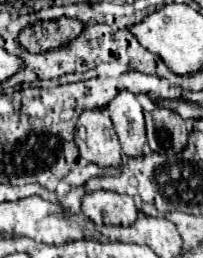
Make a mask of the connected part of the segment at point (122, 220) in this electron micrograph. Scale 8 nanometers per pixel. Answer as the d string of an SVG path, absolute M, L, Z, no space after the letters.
M102 190L84 196L82 212L98 226L130 226L138 218L138 208L130 196Z

